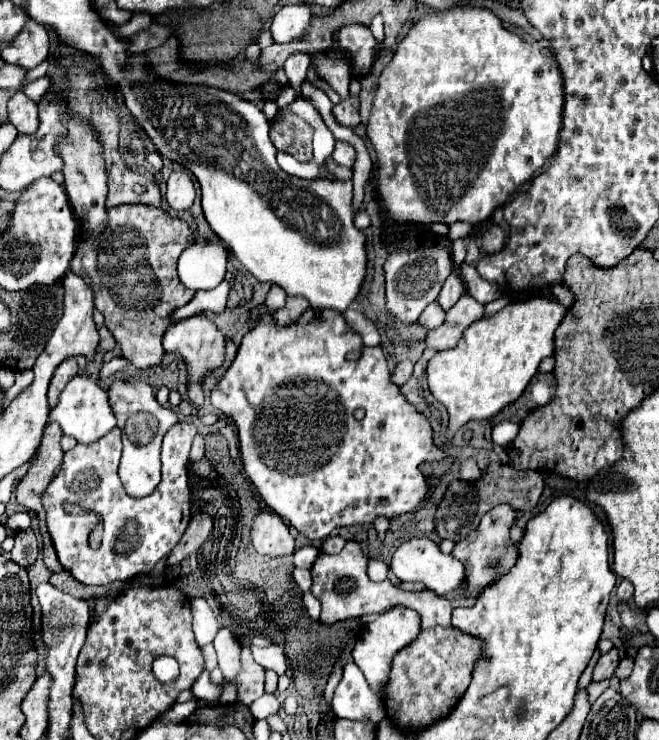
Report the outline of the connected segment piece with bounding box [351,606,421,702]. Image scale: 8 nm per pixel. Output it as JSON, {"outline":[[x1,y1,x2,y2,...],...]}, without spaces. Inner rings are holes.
{"outline":[[391,608,389,612,385,612,383,616,379,616,377,620,373,620,371,624,365,626,361,638,355,642,353,648,353,662,359,666,359,670,363,672,367,684,371,686,371,690,379,696,379,700,383,702,381,694,383,688,387,686,387,676,391,674,391,660,399,654,399,650,403,650,407,644,411,644,411,640,415,640,415,636,419,636,419,616,415,610,411,608]]}

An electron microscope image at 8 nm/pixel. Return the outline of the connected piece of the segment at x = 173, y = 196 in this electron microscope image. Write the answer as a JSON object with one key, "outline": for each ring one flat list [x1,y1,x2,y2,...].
{"outline":[[173,172,167,180,165,198,173,210,189,210,195,200,195,186,191,174]]}

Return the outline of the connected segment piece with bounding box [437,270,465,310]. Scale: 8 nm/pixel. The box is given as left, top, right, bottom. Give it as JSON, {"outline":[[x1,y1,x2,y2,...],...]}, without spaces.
{"outline":[[453,270,453,272,449,274,449,278,445,280,443,290,441,290,437,302,439,302,445,310,449,310,449,308,451,308,451,306,453,306,453,304,463,296,463,294,465,294,465,284,463,284,459,272]]}

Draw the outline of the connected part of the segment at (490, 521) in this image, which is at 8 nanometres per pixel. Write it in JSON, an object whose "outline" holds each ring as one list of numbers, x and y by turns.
{"outline":[[499,504,495,508,491,508,479,522,477,530,473,534,469,534,465,540,457,542,453,548,453,556,457,560,461,560,465,564,465,572,467,572,467,594,479,594,487,584,491,584,493,580,497,580,503,572,507,572,507,568,513,566,515,562,515,552,511,552,507,548,509,542,509,528,515,520,515,510,507,504]]}

